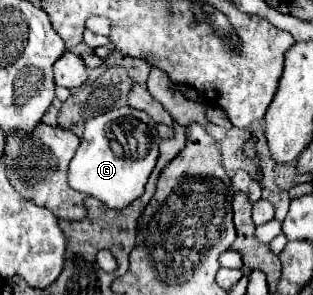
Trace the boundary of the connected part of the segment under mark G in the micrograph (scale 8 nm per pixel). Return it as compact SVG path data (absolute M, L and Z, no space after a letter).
M121 106L85 122L81 146L69 164L71 188L101 200L105 206L121 210L129 206L141 192L159 158L159 142L155 122L147 112Z

